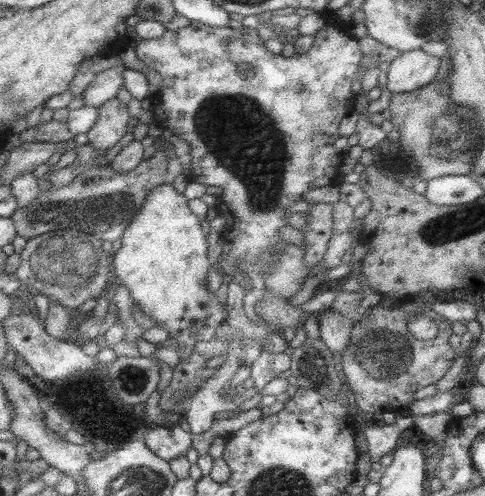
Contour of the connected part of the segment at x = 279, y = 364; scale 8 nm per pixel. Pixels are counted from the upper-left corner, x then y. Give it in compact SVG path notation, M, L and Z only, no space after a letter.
M262 351L260 356L252 364L251 378L254 380L256 397L272 379L282 372L290 370L292 352L270 353Z

